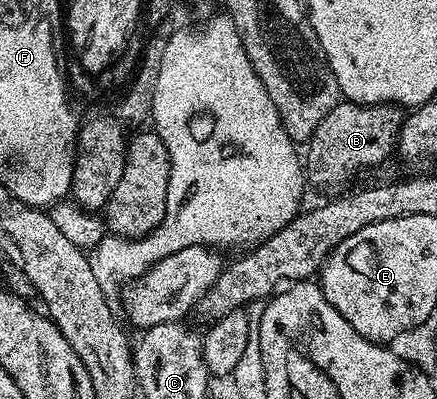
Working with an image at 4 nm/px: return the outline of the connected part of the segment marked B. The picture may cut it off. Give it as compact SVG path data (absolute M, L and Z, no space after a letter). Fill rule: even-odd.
M343 99L340 100L339 104L333 107L333 111L329 111L329 115L325 115L325 119L321 119L321 123L317 123L317 131L314 135L312 135L309 144L306 146L305 149L305 177L308 182L311 181L313 184L316 185L319 189L337 189L333 191L339 191L343 188L342 185L347 185L350 183L351 180L354 179L358 173L363 173L366 169L371 169L374 165L379 165L382 163L383 160L386 159L390 153L393 153L396 150L397 142L399 140L399 128L403 126L403 119L405 113L400 106L393 104L393 105L358 105L357 103L353 103L352 101Z

